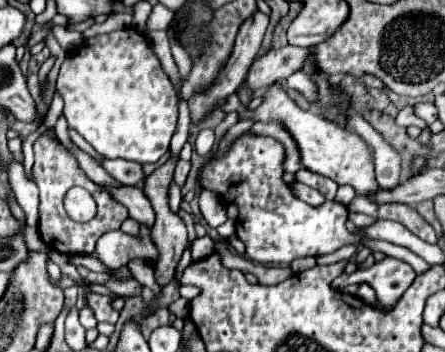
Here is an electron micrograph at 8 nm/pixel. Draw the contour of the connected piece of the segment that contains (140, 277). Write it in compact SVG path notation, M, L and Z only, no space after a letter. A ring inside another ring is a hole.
M133 259L131 263L129 263L129 269L133 271L133 277L143 285L143 287L149 287L155 295L161 295L161 285L159 283L155 283L155 275L153 275L153 267L147 263L147 261L143 261L143 259Z

